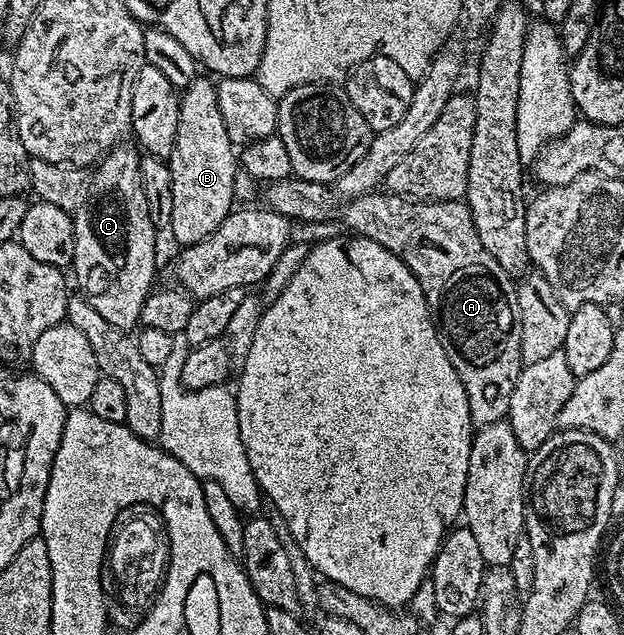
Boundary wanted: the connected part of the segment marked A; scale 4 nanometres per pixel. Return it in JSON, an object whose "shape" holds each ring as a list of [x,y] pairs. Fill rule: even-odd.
{"shape":[[[385,189],[370,191],[349,200],[342,211],[342,223],[347,232],[362,235],[382,243],[420,281],[420,289],[430,310],[430,319],[438,334],[440,345],[452,361],[452,369],[464,385],[468,397],[468,413],[475,428],[501,423],[508,413],[508,401],[512,401],[512,389],[516,389],[516,377],[523,369],[520,353],[520,321],[518,320],[518,292],[515,280],[484,249],[480,233],[472,221],[472,213],[465,202],[413,200],[405,195],[391,195]]]}

